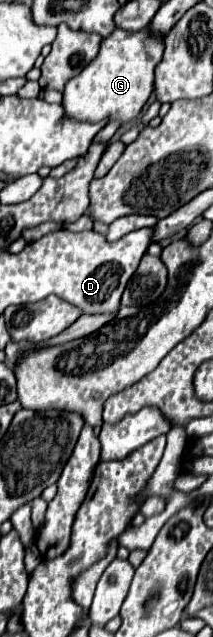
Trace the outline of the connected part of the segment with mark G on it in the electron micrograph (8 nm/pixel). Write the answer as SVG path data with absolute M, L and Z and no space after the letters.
M115 28L111 32L111 36L103 38L97 58L93 58L77 76L73 76L65 84L63 108L65 108L67 116L77 118L77 120L87 120L87 122L99 122L103 118L129 122L129 120L137 118L143 104L147 102L147 98L153 92L153 78L155 78L153 70L155 70L157 62L161 60L161 56L163 56L163 36L155 36L149 28L143 28L139 32L125 32L125 30Z

